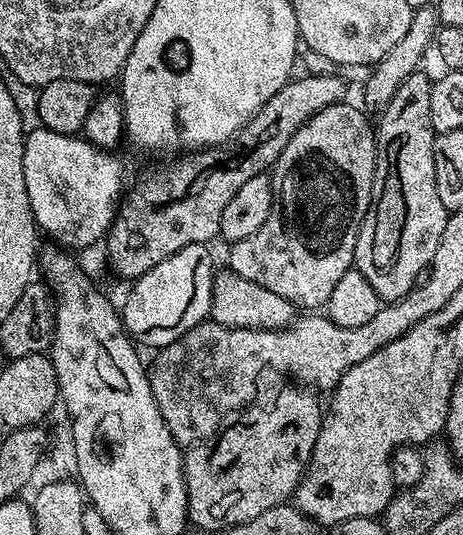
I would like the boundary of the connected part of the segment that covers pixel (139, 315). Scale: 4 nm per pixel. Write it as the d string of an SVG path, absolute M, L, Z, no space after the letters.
M206 244L186 246L146 270L146 274L135 277L136 285L125 298L124 308L122 304L122 319L125 331L137 345L162 349L209 319L214 267L208 251Z

